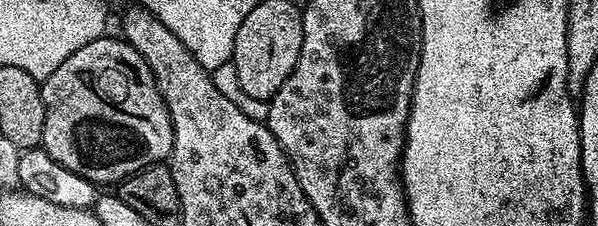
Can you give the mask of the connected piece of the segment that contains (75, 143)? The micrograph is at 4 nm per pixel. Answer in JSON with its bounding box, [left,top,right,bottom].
[40,37,174,185]

